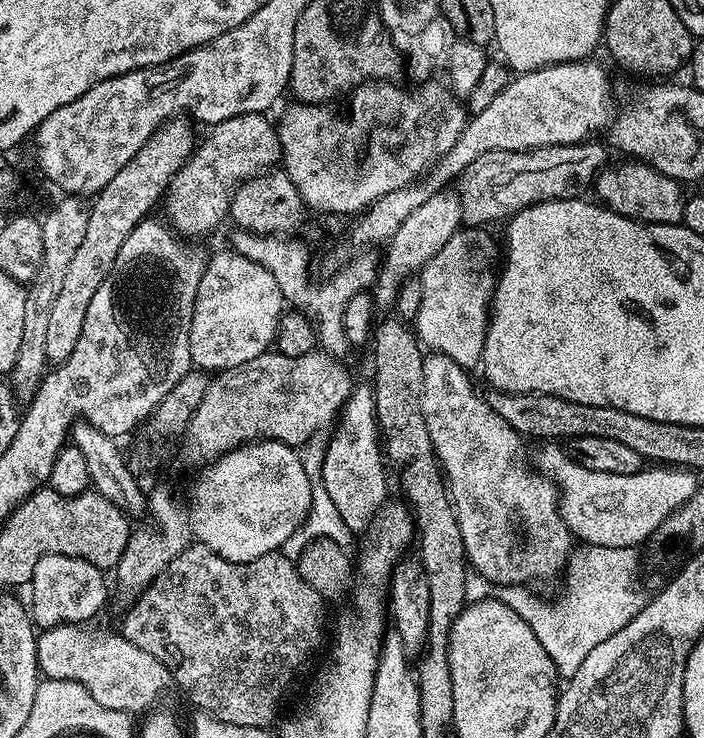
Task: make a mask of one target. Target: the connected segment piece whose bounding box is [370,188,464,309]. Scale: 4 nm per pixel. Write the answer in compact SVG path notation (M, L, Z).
M447 188L434 194L434 198L429 198L398 226L398 234L386 244L388 253L379 265L376 273L376 282L372 285L370 292L374 297L374 304L377 309L391 309L398 298L398 290L408 279L415 277L421 268L426 266L434 254L450 240L450 238L459 231L464 222L464 207L461 206L460 195L457 191Z

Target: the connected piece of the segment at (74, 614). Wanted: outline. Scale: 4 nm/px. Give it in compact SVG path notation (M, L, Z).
M46 554L38 558L38 566L34 566L34 574L30 581L32 588L32 604L30 600L30 615L32 623L37 629L43 630L53 628L59 624L84 624L91 616L96 616L100 612L100 607L104 604L104 599L108 596L108 584L104 581L105 573L99 568L95 568L90 562L82 558L74 558L66 554Z

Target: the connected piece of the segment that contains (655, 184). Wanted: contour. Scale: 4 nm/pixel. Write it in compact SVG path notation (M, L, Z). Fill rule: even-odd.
M633 160L607 165L594 181L594 192L597 192L597 199L605 207L623 217L650 224L679 224L683 221L686 194L681 188L679 181L670 179L648 164Z

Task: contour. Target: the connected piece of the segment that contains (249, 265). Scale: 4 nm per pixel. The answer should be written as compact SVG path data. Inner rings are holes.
M235 250L211 253L202 274L202 282L198 282L194 314L190 322L190 358L193 365L209 374L215 374L226 368L242 366L250 362L250 358L258 358L258 354L273 347L276 330L280 327L280 317L285 311L286 301L282 290L278 290L278 282L274 282L274 274L270 274L266 266L238 254Z

